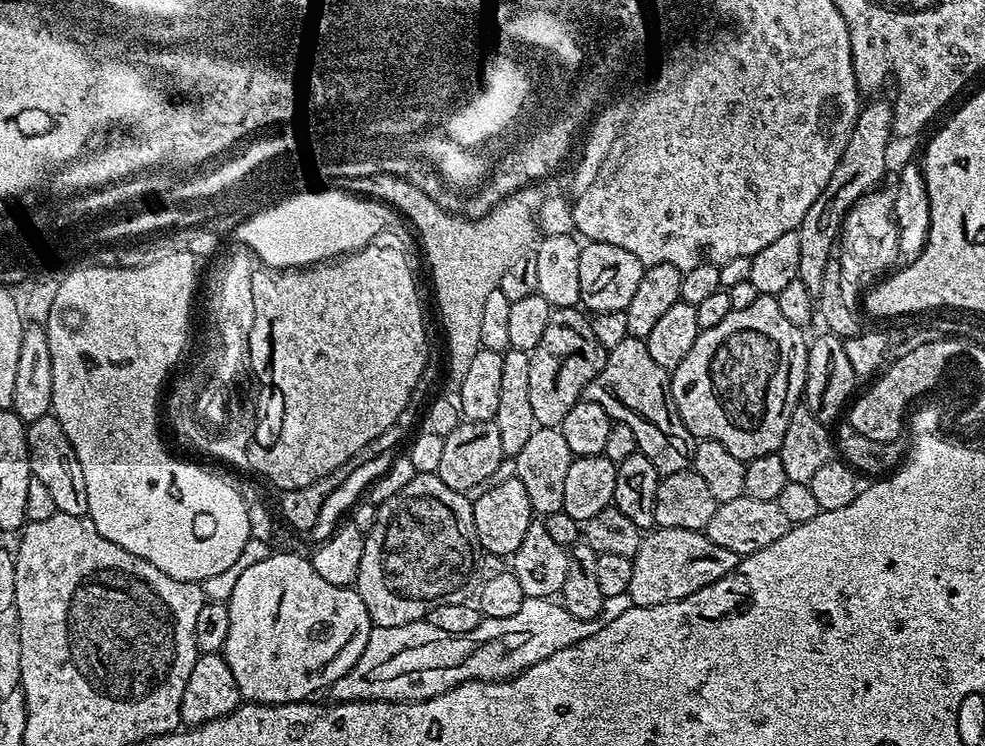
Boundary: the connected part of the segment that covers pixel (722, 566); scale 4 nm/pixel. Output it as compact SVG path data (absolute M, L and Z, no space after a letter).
M653 527L641 539L638 554L634 554L631 558L634 570L630 577L628 597L637 608L662 606L662 602L674 602L678 598L686 598L694 594L694 590L702 590L702 586L710 586L710 582L718 582L718 578L726 578L726 574L737 568L742 559L734 550L726 550L726 546L718 546L718 542L711 540L703 530L695 532L657 527Z

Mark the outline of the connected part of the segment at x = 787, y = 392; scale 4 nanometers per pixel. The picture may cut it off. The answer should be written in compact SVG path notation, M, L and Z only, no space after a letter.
M757 295L746 310L732 310L722 322L718 322L718 326L701 330L686 358L682 358L682 362L670 372L672 402L686 430L690 430L697 441L722 442L734 458L745 462L762 458L762 454L779 452L790 414L794 414L804 396L809 345L804 335L802 329L782 314L775 296L761 295Z

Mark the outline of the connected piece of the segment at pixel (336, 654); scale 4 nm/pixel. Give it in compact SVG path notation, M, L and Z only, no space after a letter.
M273 551L262 562L257 562L255 566L250 566L238 578L234 590L227 600L228 609L230 610L230 634L226 634L226 642L222 649L224 661L230 666L230 674L234 674L234 682L238 682L238 690L245 701L254 704L297 704L299 700L308 700L315 692L331 689L332 683L342 674L346 674L362 658L362 650L366 650L366 642L370 638L373 630L372 619L366 610L366 602L357 594L355 587L333 586L331 582L326 582L314 570L311 559L307 555L299 556L296 552L276 552Z

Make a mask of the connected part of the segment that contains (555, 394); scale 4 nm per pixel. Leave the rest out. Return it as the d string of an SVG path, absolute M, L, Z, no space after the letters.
M579 307L558 308L550 314L542 342L530 355L530 403L534 406L534 418L539 427L559 428L570 406L582 399L588 383L602 370L608 349L598 342L592 320Z

